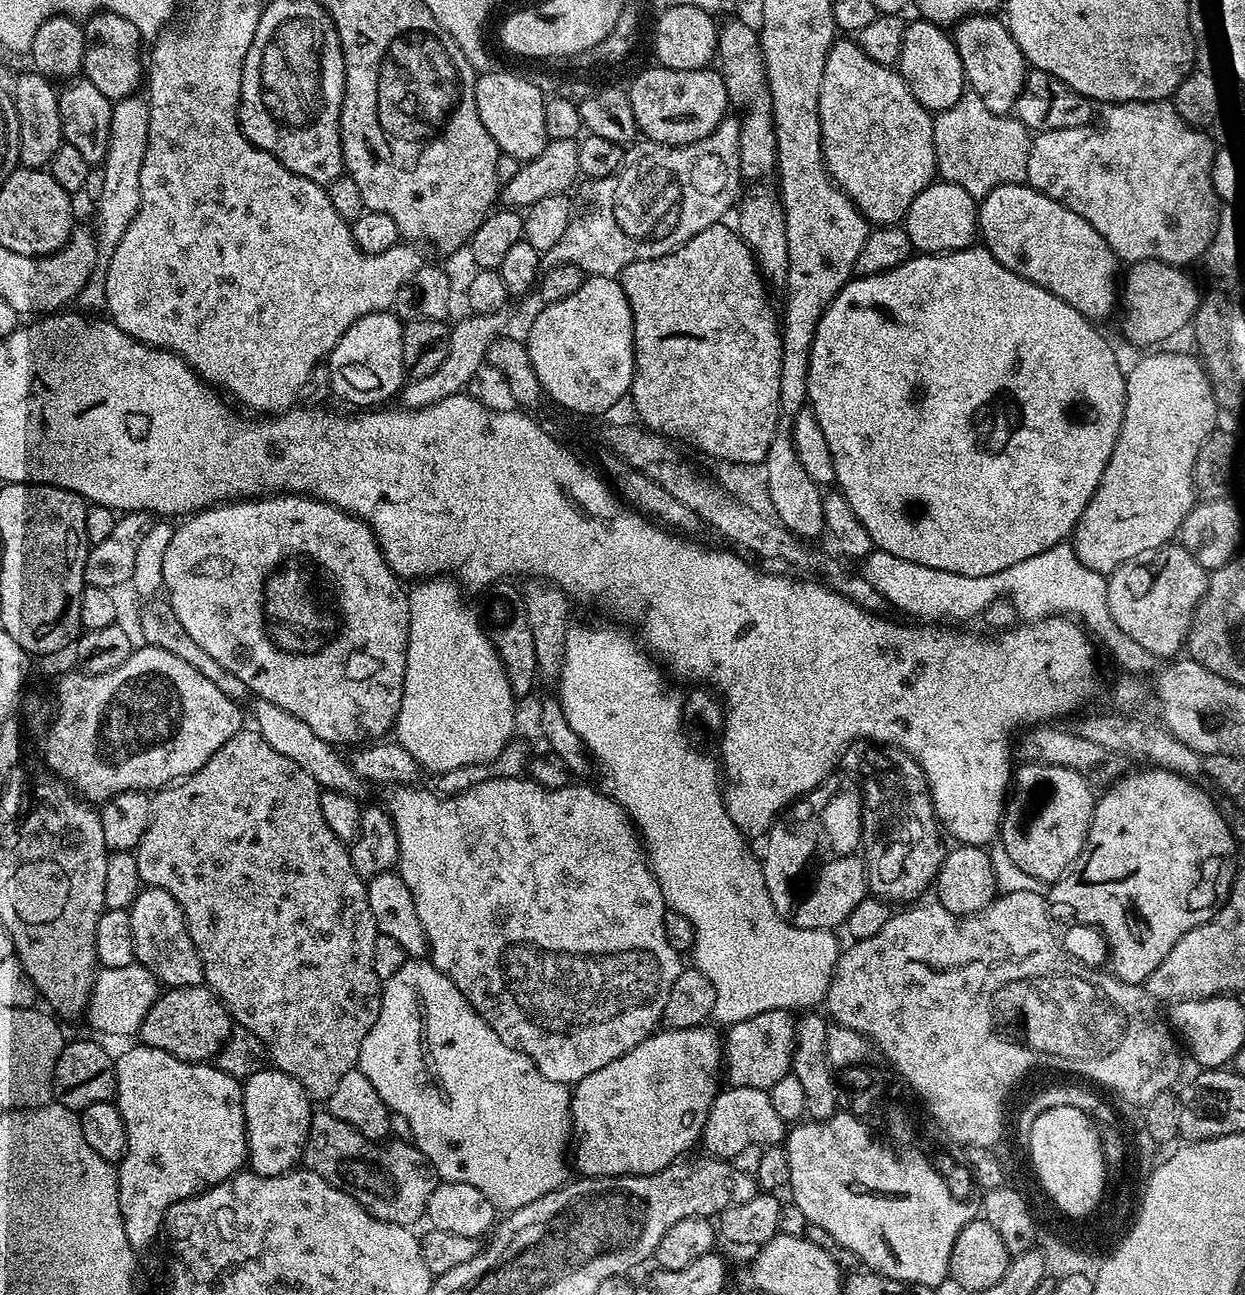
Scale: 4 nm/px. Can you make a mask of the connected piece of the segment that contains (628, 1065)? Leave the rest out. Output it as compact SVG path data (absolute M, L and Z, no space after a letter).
M708 1026L696 1028L674 1028L671 1030L660 1030L648 1036L642 1043L620 1056L614 1062L607 1064L602 1070L594 1070L594 1074L579 1080L570 1092L570 1136L576 1140L576 1164L582 1170L585 1177L609 1177L626 1175L650 1175L662 1170L664 1167L675 1164L692 1147L697 1147L698 1141L704 1135L704 1123L708 1117L708 1111L715 1100L718 1091L716 1075L722 1072L722 1040L708 1029Z

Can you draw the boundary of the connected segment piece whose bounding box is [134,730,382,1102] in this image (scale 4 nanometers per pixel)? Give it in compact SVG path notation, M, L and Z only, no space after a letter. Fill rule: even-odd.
M242 730L234 734L230 742L222 745L192 775L151 793L152 817L148 820L148 828L142 834L140 843L134 849L141 885L166 890L166 894L170 894L184 911L188 933L204 967L204 984L223 1002L228 1015L237 1025L253 1032L261 1040L267 1059L276 1071L290 1074L290 1078L298 1081L316 1102L327 1101L334 1086L338 1086L338 1081L342 1079L342 1074L357 1067L362 1042L378 1018L382 991L382 982L378 974L374 974L372 965L374 942L378 933L370 914L368 886L365 877L354 870L352 854L345 841L339 840L334 830L326 826L326 818L322 818L321 791L320 785L314 782L314 778L310 778L310 774L306 774L306 770L302 770L302 766L278 754L278 750L272 749L259 732Z

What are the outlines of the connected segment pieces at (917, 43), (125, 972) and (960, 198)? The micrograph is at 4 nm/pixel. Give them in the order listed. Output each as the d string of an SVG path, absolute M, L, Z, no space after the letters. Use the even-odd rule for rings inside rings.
M923 18L908 20L900 40L895 67L912 97L924 108L938 113L965 95L964 71L952 37L943 27Z
M142 965L117 968L100 968L92 981L92 993L88 995L86 1020L89 1020L104 1036L128 1036L139 1033L142 1018L156 1001L162 991L161 985L151 972Z
M933 182L912 199L912 204L902 217L904 233L910 238L913 249L920 254L939 254L954 252L969 247L978 232L978 208L974 198L962 186L954 186L947 182Z

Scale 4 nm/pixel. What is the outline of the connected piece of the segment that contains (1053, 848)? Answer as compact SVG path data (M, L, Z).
M1053 764L1025 765L1020 789L1011 793L1002 813L998 844L1000 840L1009 862L1022 875L1055 882L1079 860L1086 847L1094 795L1088 789L1089 781L1079 772Z

